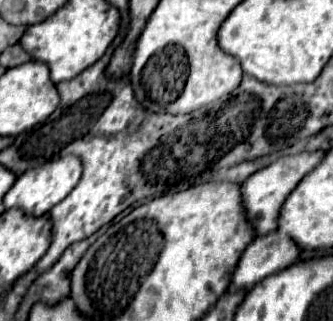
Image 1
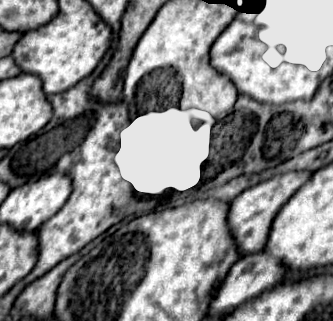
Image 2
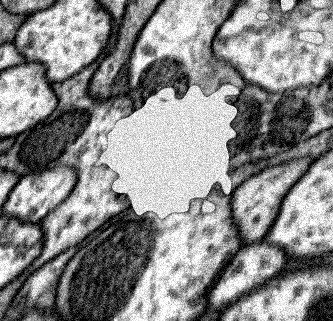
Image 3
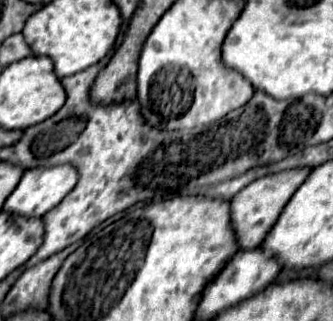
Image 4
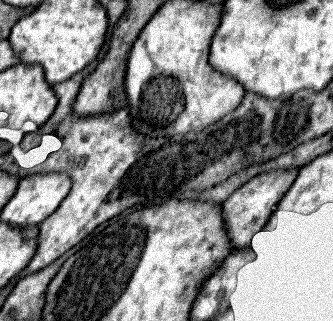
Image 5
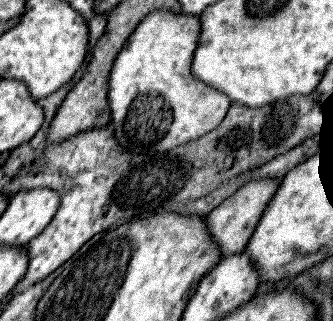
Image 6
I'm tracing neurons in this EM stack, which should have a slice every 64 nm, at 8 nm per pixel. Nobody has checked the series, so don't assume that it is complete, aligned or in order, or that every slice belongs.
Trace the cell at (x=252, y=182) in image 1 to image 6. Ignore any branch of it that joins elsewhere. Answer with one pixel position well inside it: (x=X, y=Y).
(x=232, y=225)

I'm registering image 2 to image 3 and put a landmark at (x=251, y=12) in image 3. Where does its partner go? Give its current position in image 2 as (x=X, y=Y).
(x=246, y=27)

